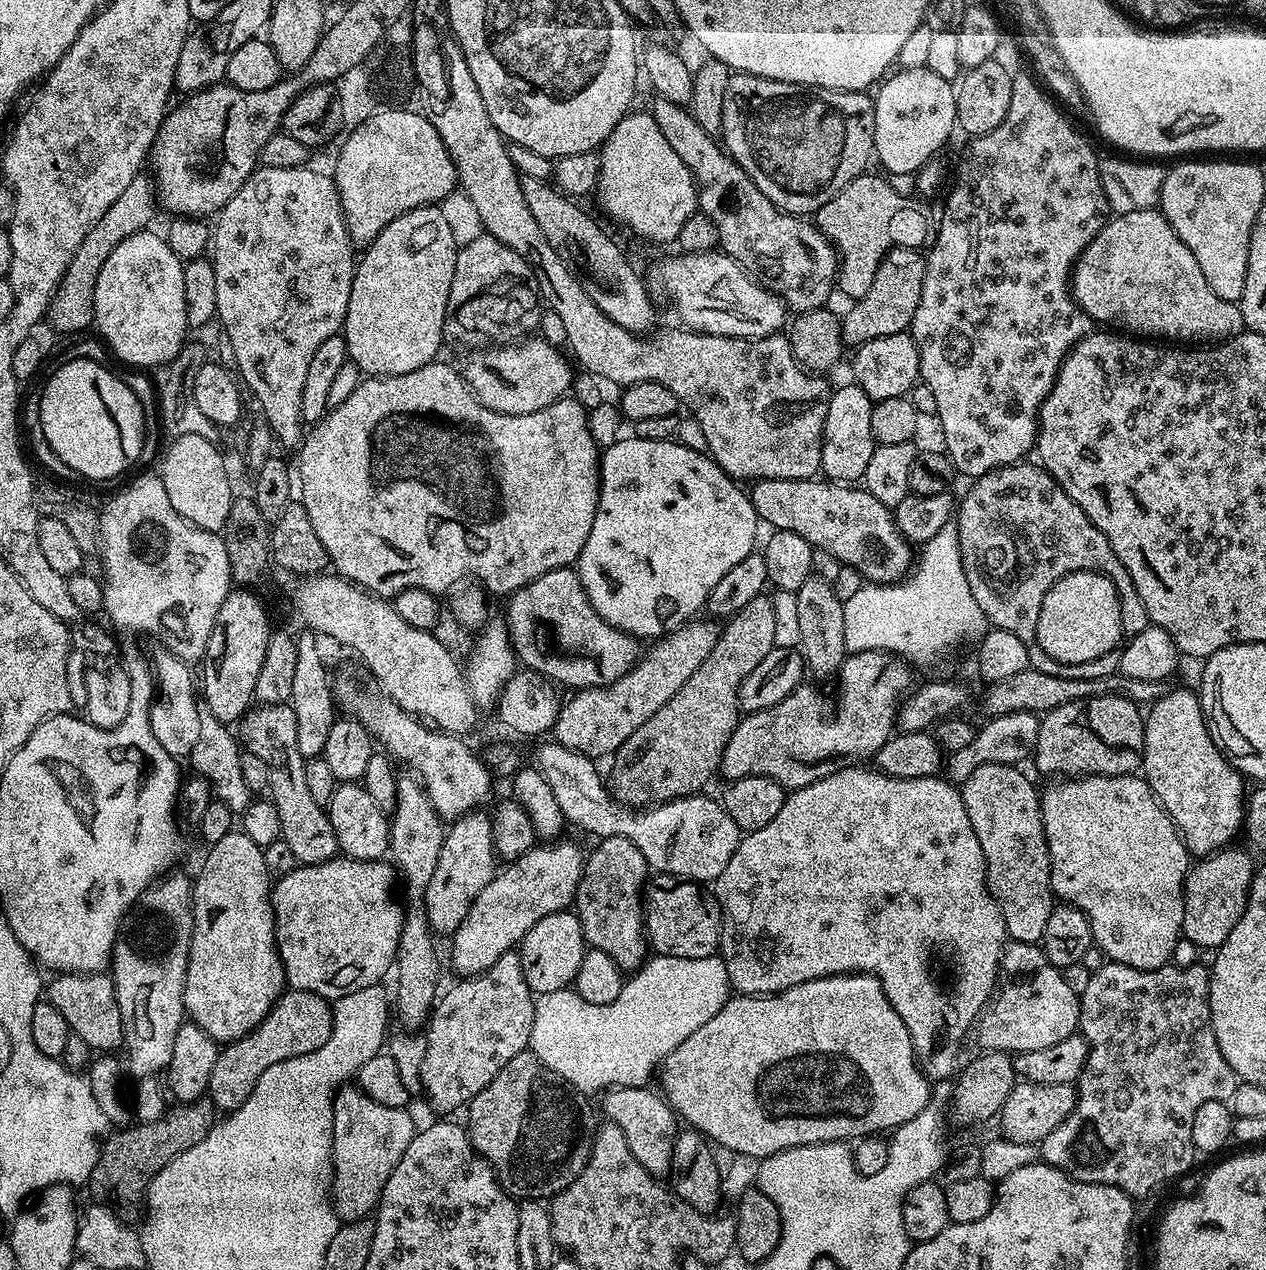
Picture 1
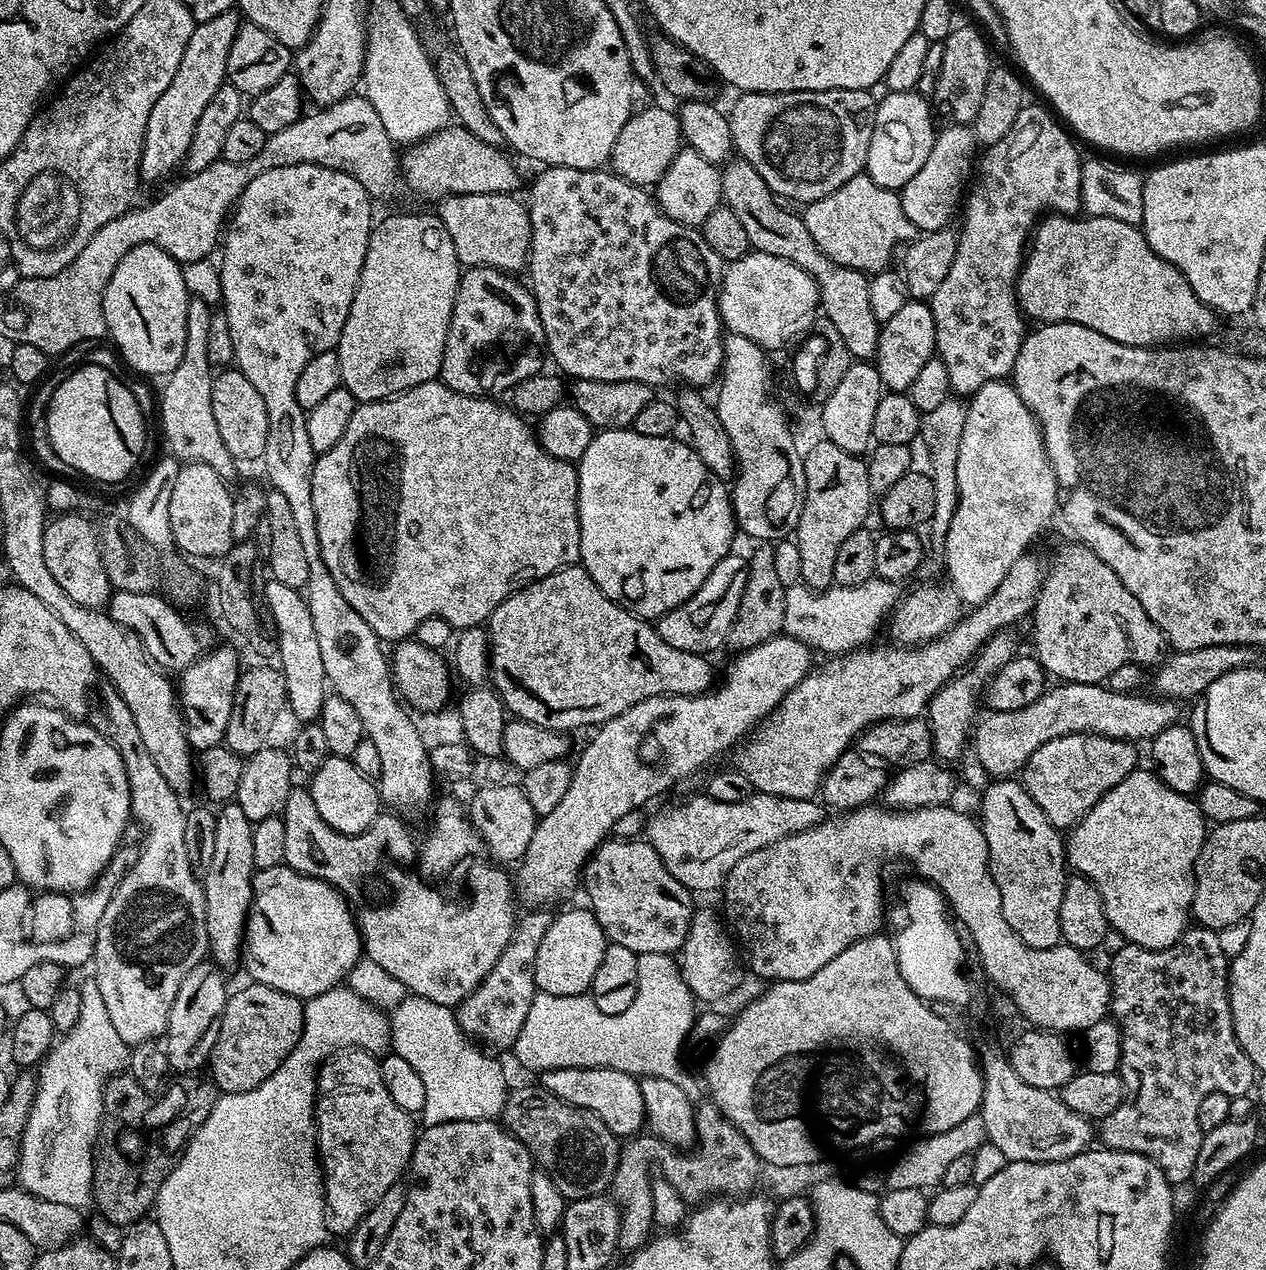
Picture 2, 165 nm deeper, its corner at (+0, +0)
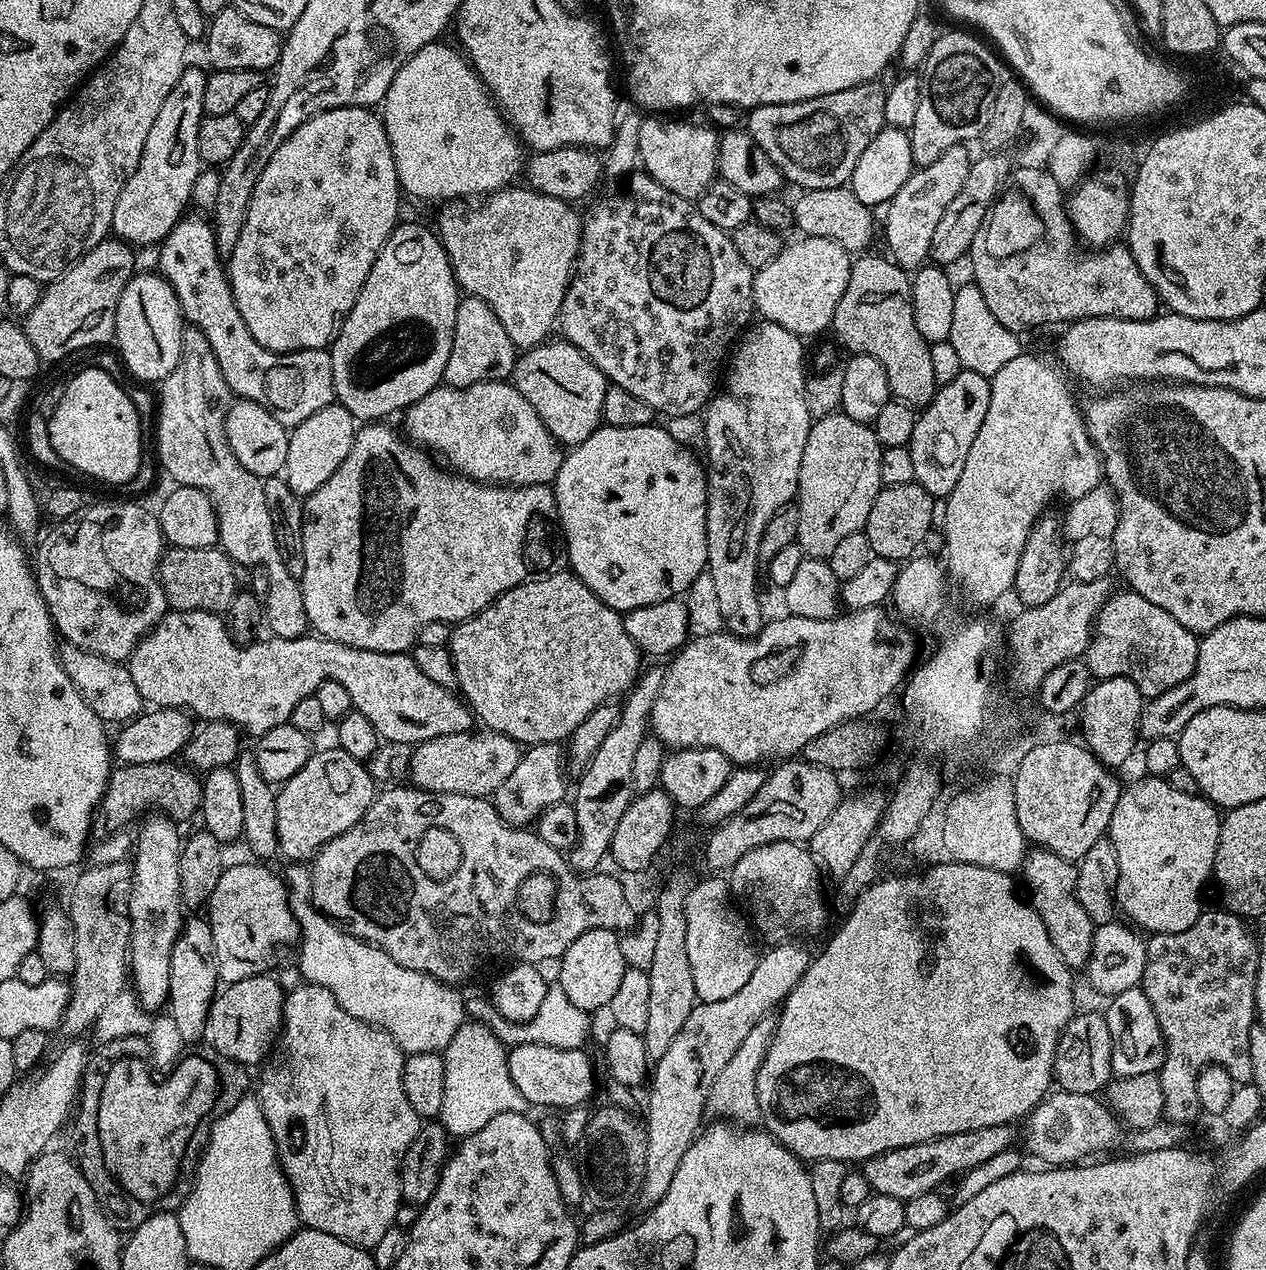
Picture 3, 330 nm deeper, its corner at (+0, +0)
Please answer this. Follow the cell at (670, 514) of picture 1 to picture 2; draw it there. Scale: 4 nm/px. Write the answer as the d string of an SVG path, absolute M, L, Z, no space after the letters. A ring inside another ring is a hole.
M605 428L593 435L590 446L586 446L586 454L578 462L578 514L580 515L580 564L594 578L594 582L616 603L636 613L637 616L652 622L664 616L670 610L682 606L706 582L710 570L718 566L724 556L733 551L732 535L737 535L736 515L732 512L730 488L725 481L716 477L698 458L691 444L683 444L673 440L671 436L662 438L646 438L646 434L633 432L631 428Z

